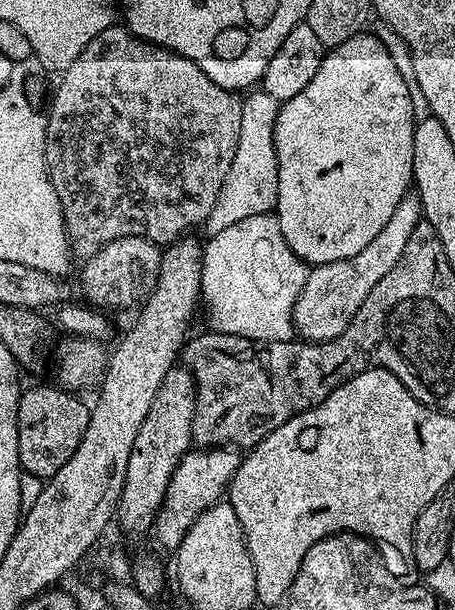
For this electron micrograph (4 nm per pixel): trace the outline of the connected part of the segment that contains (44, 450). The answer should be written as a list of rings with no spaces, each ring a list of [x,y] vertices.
[[[34,385],[18,398],[18,463],[25,472],[48,479],[72,459],[76,447],[80,447],[80,439],[84,439],[84,431],[90,422],[90,405],[82,402],[81,396],[62,387],[50,385]]]

